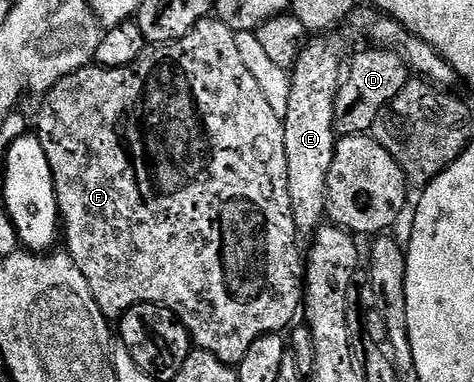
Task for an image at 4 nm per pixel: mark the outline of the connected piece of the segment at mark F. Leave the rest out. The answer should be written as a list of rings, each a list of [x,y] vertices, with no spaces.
[[[208,17],[201,20],[189,34],[181,37],[176,43],[155,45],[144,51],[140,59],[133,61],[133,65],[125,65],[117,69],[109,69],[108,67],[100,67],[98,65],[82,67],[77,73],[73,73],[61,81],[57,81],[57,85],[47,92],[42,103],[43,108],[39,111],[37,134],[41,141],[41,149],[45,149],[45,157],[49,157],[49,169],[53,173],[53,185],[55,186],[55,196],[57,197],[61,223],[65,228],[65,239],[67,235],[65,250],[68,255],[73,257],[77,269],[81,269],[81,274],[85,276],[85,281],[89,281],[89,289],[93,293],[93,301],[97,301],[101,313],[107,316],[108,320],[118,320],[124,311],[127,311],[138,303],[156,303],[165,309],[169,309],[183,322],[185,329],[191,335],[192,344],[198,350],[213,353],[213,357],[217,357],[221,361],[232,365],[238,365],[243,360],[245,353],[249,353],[253,341],[257,341],[266,335],[286,332],[296,322],[295,314],[297,316],[300,314],[303,305],[305,255],[302,250],[299,252],[301,236],[293,225],[293,205],[289,205],[289,169],[285,161],[285,129],[283,128],[283,120],[277,117],[277,113],[273,113],[273,108],[269,106],[269,100],[261,94],[261,89],[257,86],[256,79],[249,74],[249,68],[244,65],[241,56],[239,56],[235,32],[230,27],[223,24],[218,17]]]

